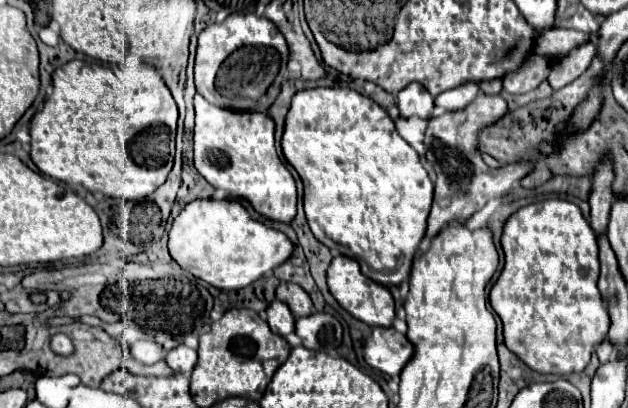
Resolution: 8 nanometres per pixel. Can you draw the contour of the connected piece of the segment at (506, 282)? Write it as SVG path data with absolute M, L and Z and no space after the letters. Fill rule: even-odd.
M546 199L512 213L504 227L500 245L504 251L504 271L490 291L490 305L504 325L504 343L530 369L538 373L570 375L580 373L590 363L590 355L608 335L608 311L596 287L600 263L596 235L580 209L562 199Z

